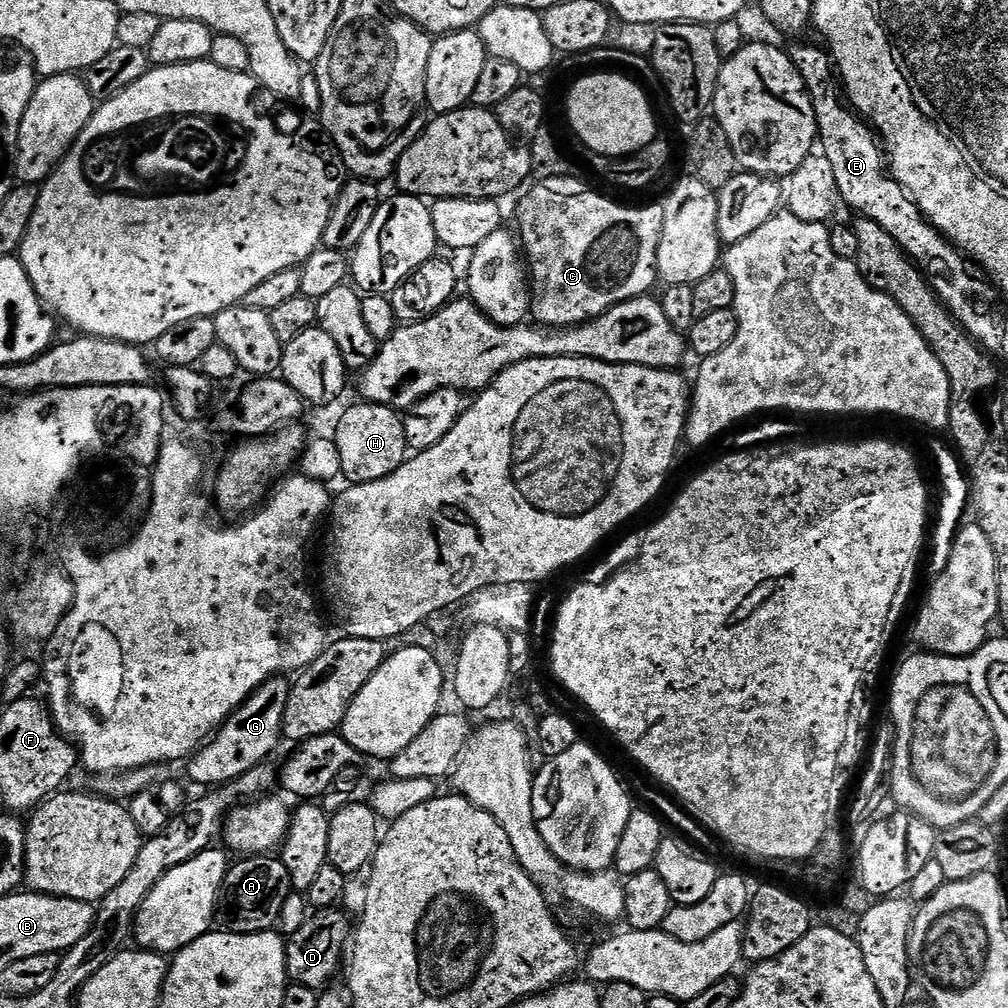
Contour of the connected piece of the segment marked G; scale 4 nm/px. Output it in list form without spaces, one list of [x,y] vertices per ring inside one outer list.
[[[272,676],[254,690],[216,729],[214,735],[187,761],[188,776],[204,786],[228,786],[246,770],[265,763],[268,756],[282,744],[284,715],[290,684],[284,676]]]

